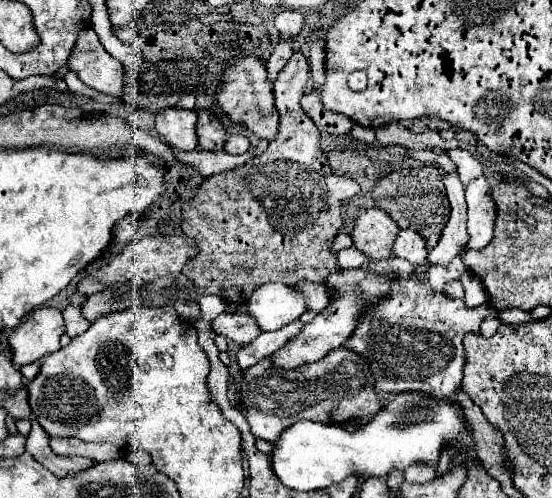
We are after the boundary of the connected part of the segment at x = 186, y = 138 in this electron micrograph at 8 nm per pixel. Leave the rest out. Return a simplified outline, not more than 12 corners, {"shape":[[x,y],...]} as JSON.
{"shape":[[194,110],[158,112],[156,130],[184,152],[198,146]]}

